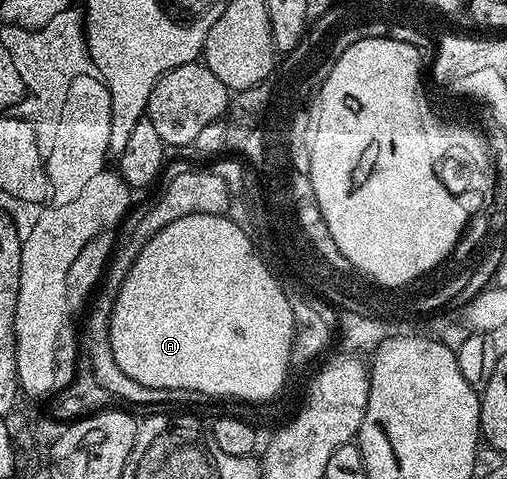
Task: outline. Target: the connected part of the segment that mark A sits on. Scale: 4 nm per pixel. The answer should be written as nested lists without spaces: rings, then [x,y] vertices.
[[[189,215],[180,217],[180,221],[172,221],[172,225],[164,225],[164,229],[160,229],[160,233],[156,233],[156,237],[152,237],[144,249],[140,249],[136,261],[125,268],[120,293],[110,314],[112,357],[116,357],[116,365],[120,365],[120,369],[132,377],[132,381],[140,381],[140,385],[152,389],[188,391],[195,396],[227,395],[230,399],[247,399],[245,402],[250,405],[262,405],[282,395],[286,373],[291,370],[290,350],[293,349],[294,332],[292,308],[282,291],[278,276],[267,269],[253,241],[240,229],[240,225],[226,215]]]

